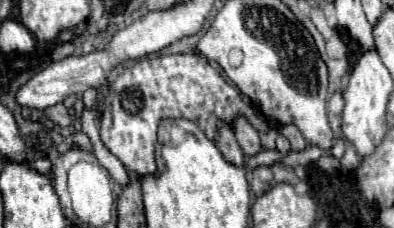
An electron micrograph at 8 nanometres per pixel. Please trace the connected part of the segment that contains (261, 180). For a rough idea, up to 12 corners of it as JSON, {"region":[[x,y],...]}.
{"region":[[270,166],[252,170],[252,190],[260,196],[272,182]]}

